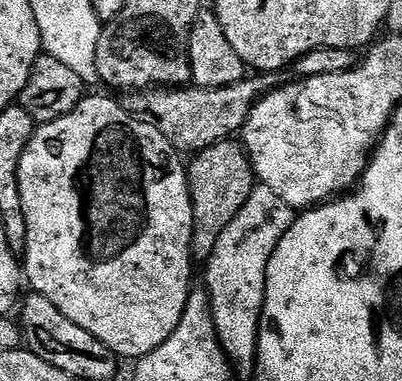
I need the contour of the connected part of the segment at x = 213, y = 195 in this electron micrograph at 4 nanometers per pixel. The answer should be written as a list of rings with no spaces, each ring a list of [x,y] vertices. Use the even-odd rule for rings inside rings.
[[[226,140],[217,142],[206,150],[197,151],[192,155],[187,169],[193,201],[193,249],[197,252],[209,252],[223,228],[227,228],[227,224],[235,220],[239,208],[247,204],[255,185],[253,166],[240,141]]]

